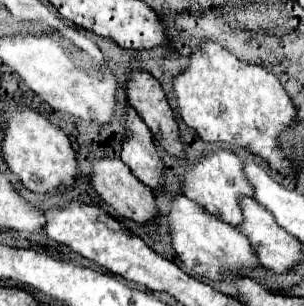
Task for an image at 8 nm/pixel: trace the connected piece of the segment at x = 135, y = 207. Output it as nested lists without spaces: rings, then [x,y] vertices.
[[[97,158],[93,168],[95,168],[95,172],[93,172],[93,186],[95,186],[97,194],[109,206],[113,206],[121,218],[133,220],[137,224],[149,224],[149,222],[153,222],[153,218],[159,214],[157,204],[155,204],[155,192],[149,186],[145,186],[143,182],[139,182],[121,160],[115,160],[115,158]]]

